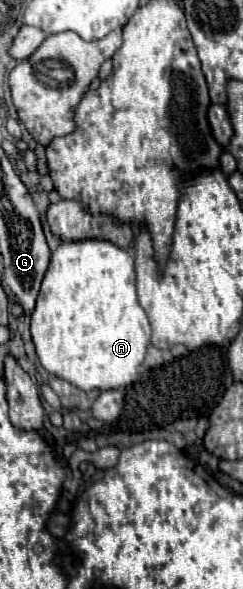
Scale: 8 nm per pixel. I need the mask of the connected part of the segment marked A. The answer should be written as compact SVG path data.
M110 241L60 243L42 281L30 333L42 367L74 387L106 391L132 385L152 333L136 297L132 255Z

